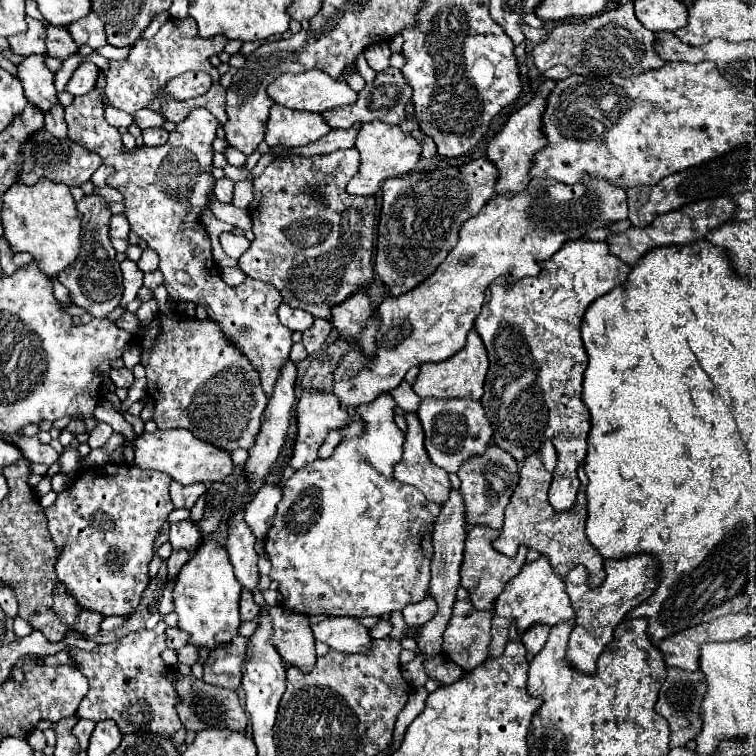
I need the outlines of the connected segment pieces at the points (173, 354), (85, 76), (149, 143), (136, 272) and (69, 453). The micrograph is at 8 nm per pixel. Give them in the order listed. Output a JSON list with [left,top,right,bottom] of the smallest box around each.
[[115,313,269,451],[67,61,97,97],[143,127,169,147],[119,258,144,307],[59,447,81,473]]

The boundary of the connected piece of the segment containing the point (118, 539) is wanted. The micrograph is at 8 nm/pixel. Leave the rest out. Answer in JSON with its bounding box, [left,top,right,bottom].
[45,465,173,617]

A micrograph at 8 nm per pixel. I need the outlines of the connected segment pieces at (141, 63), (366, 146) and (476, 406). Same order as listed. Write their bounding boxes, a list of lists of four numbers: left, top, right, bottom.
[[105,17,227,123],[347,121,421,197],[417,399,493,473]]

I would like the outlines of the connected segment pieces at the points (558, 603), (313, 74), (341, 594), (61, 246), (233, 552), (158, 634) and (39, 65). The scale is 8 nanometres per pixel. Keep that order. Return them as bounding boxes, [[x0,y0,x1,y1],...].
[[489,559,573,659],[267,69,357,113],[265,393,441,617],[3,179,81,275],[227,507,259,591],[69,623,181,737],[19,55,57,113]]

